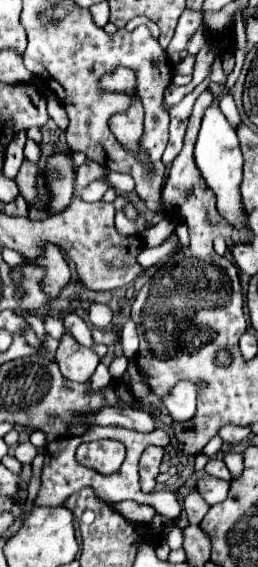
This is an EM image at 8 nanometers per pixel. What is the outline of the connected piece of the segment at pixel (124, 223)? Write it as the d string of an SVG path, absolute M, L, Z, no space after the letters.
M117 211L115 215L115 227L119 229L119 233L127 233L127 235L137 235L139 231L145 231L149 225L147 225L147 219L145 215L137 215L137 219L129 219L125 215L125 211Z

